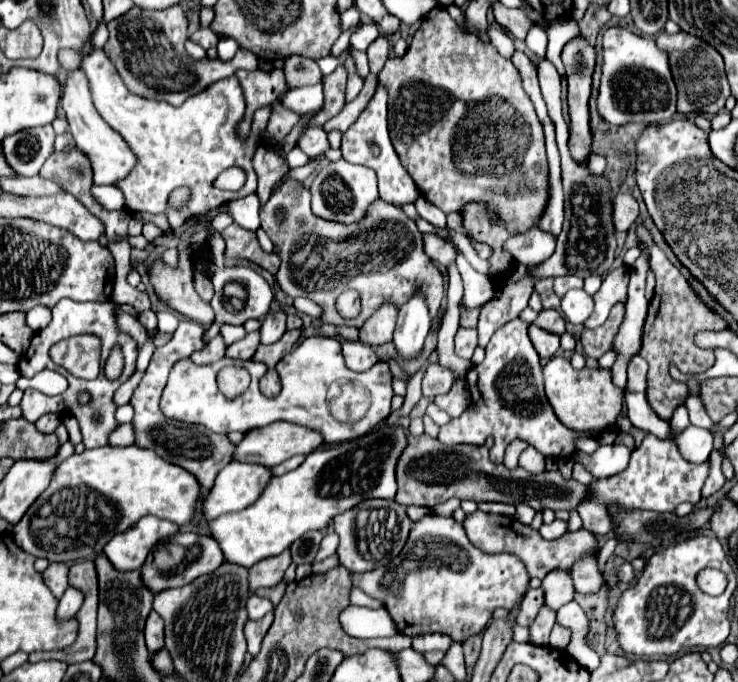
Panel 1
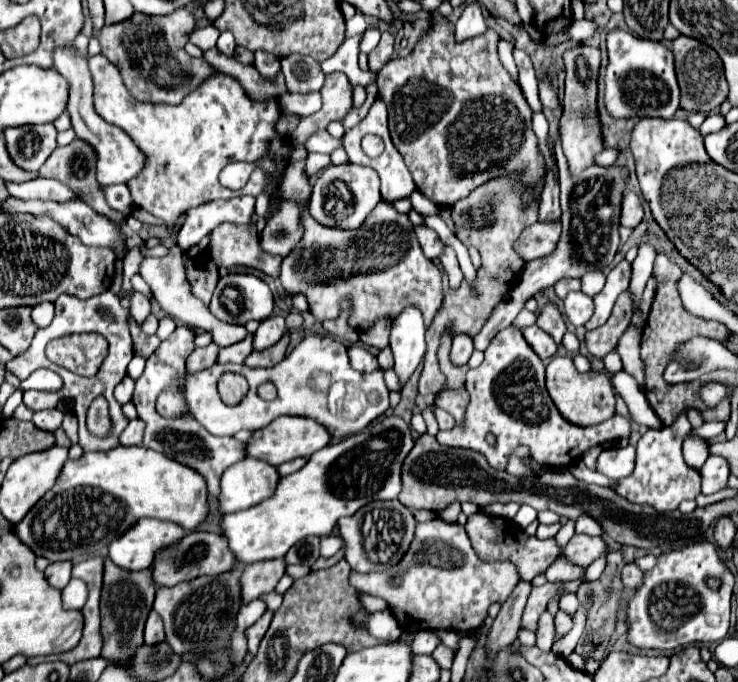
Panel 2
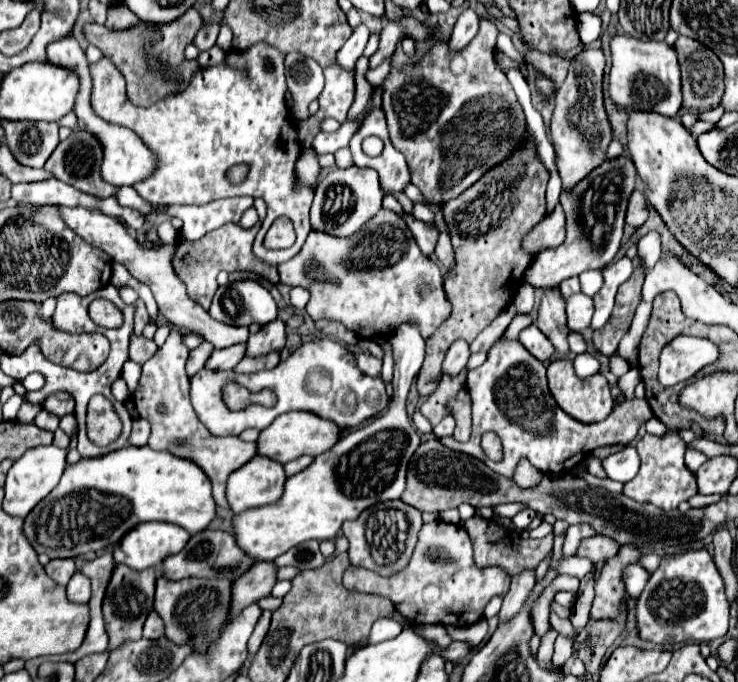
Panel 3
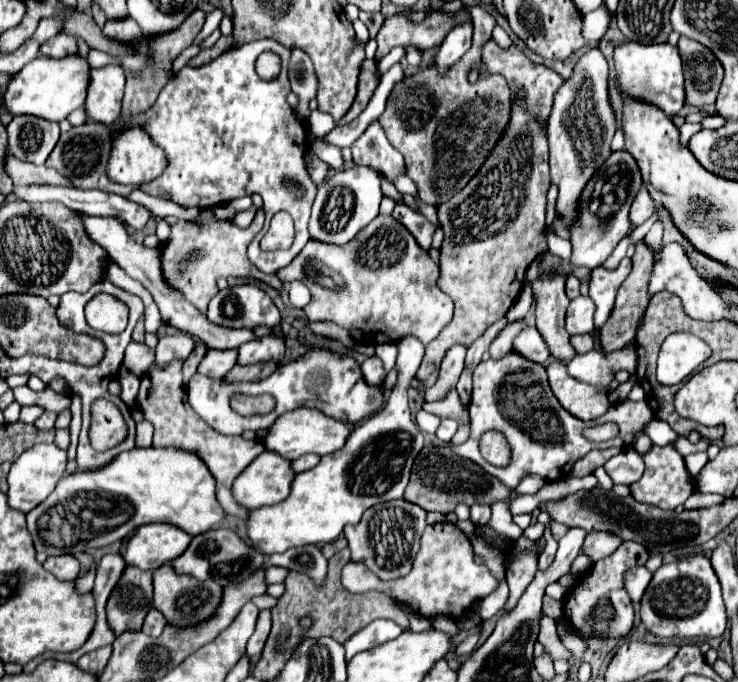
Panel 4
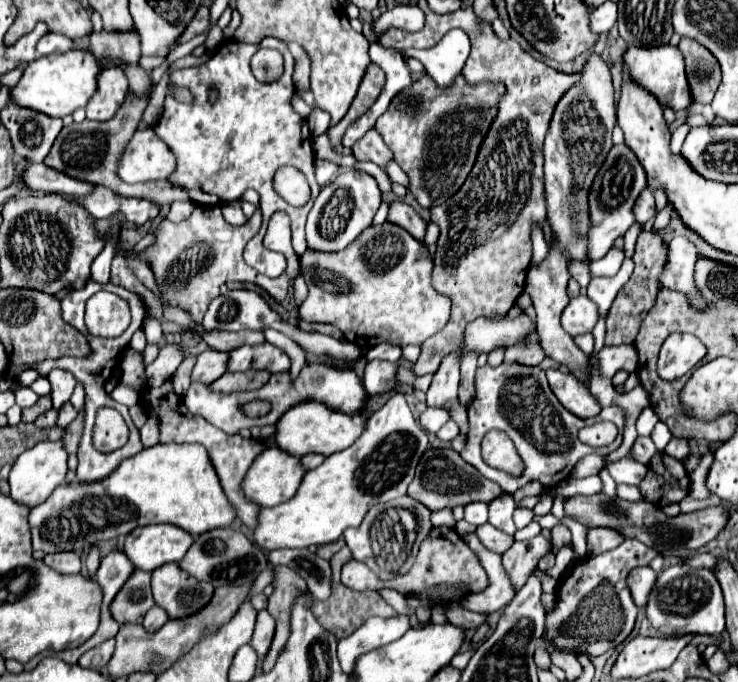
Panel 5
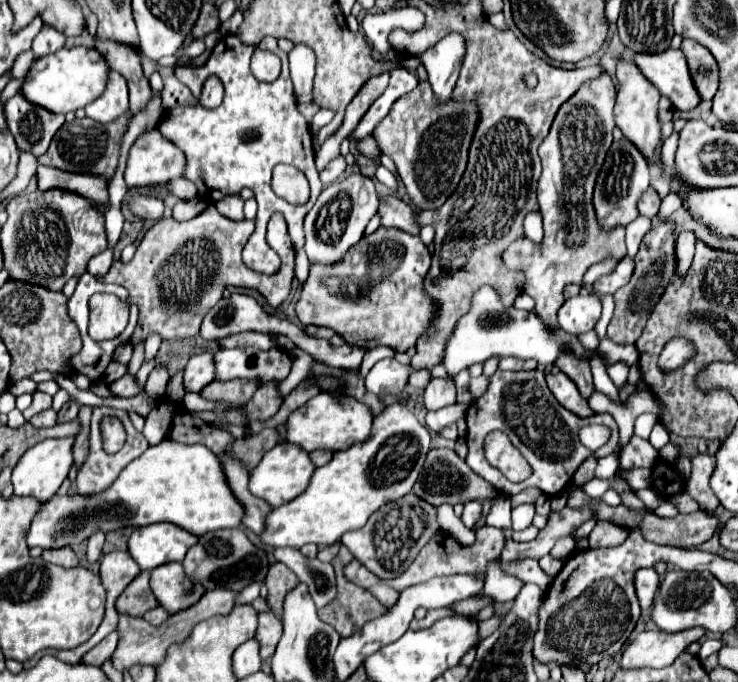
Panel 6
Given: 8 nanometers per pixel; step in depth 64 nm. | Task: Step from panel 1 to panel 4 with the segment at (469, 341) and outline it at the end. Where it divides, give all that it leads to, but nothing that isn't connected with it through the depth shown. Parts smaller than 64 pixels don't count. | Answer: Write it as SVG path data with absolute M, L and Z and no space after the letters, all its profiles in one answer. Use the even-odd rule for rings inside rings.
M454 344L444 360L442 360L442 366L440 366L440 376L438 376L438 384L432 386L424 398L426 402L434 402L434 400L440 400L452 386L456 386L458 378L460 378L460 372L464 368L464 358L466 358L466 346L462 344Z

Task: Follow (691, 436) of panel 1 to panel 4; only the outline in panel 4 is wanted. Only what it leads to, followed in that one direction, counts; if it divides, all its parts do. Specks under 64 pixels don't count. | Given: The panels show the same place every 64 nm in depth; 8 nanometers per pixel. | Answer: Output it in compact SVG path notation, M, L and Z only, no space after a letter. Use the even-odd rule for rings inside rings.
M706 452L688 454L688 456L686 456L686 468L688 468L688 472L690 472L692 476L696 476L706 462L708 462L708 454L706 454Z

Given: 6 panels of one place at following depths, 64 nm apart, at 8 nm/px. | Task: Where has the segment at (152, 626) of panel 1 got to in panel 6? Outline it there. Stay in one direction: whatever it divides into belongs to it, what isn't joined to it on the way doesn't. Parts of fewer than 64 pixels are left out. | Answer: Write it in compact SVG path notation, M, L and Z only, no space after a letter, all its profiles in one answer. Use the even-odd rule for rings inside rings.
M158 606L158 608L154 608L154 610L148 610L148 612L144 614L144 620L150 622L150 624L154 624L154 626L160 626L166 618L168 618L168 612L166 612L162 606Z

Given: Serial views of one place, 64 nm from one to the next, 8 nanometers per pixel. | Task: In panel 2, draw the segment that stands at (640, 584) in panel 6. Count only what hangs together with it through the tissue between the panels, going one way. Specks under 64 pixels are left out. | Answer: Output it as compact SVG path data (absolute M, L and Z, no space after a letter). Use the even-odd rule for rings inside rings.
M632 562L632 564L626 564L624 568L622 568L622 584L626 586L626 588L632 588L632 590L636 590L638 586L640 586L640 580L642 580L642 570Z

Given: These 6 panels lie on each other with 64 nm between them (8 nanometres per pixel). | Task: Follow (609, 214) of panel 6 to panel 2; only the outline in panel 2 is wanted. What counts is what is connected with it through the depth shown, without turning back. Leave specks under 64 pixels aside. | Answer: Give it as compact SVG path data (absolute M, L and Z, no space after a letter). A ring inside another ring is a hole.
M556 152L558 170L560 170L560 204L562 204L562 236L556 246L556 250L544 258L528 262L516 284L502 296L502 300L494 306L492 314L484 322L482 330L474 336L474 348L484 350L488 348L492 336L496 332L504 330L512 320L518 316L518 312L524 308L526 300L534 294L538 294L542 288L554 286L560 278L582 278L586 272L592 270L606 270L614 254L618 250L618 220L620 220L620 200L622 192L626 188L626 170L624 168L600 168L590 166L578 176L570 176L568 162L564 152Z

